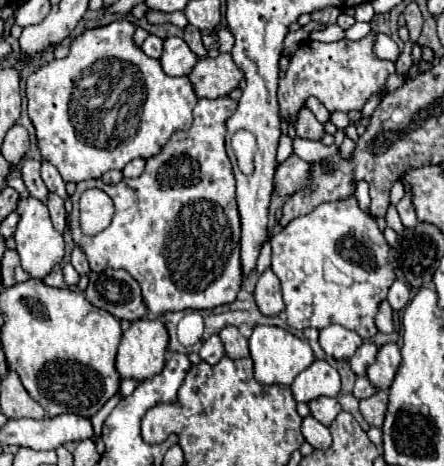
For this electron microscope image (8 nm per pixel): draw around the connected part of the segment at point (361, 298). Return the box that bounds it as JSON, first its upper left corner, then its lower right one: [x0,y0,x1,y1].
[271,196,395,340]

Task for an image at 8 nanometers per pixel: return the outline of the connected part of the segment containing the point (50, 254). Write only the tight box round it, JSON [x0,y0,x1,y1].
[15,196,65,280]

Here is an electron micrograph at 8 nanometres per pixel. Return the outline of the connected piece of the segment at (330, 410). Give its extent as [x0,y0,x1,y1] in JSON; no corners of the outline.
[309,396,341,426]

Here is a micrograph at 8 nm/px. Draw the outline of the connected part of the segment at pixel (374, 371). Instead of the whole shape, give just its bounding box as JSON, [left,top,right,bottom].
[367,342,401,390]

